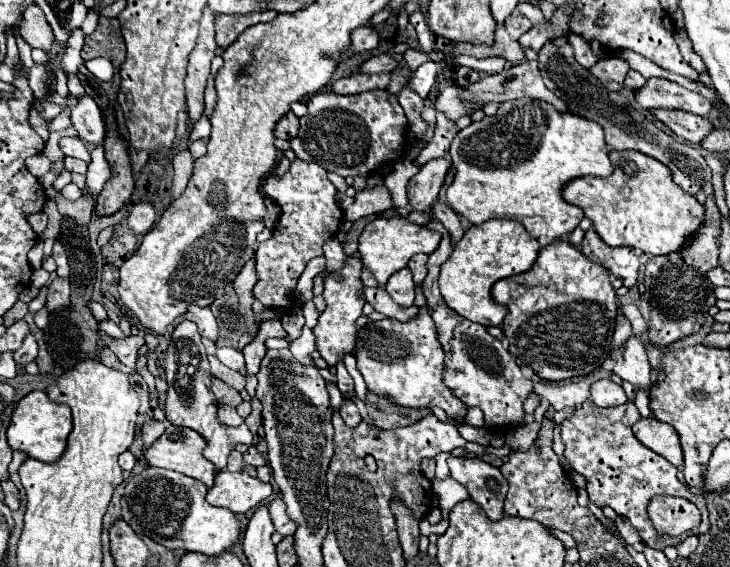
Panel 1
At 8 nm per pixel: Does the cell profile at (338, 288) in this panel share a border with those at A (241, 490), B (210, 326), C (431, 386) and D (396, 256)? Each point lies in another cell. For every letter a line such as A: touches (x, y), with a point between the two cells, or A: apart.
A: apart
B: apart
C: touches (355, 340)
D: touches (361, 261)

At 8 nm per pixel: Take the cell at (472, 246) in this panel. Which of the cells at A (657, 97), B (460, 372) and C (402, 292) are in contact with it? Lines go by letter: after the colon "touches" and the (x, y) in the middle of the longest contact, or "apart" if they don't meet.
A: apart
B: touches (446, 301)
C: apart

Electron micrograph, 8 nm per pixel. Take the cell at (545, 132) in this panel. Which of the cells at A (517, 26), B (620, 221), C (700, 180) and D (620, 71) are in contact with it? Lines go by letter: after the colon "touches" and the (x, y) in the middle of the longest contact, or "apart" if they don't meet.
A: apart
B: touches (575, 178)
C: touches (594, 122)
D: apart

